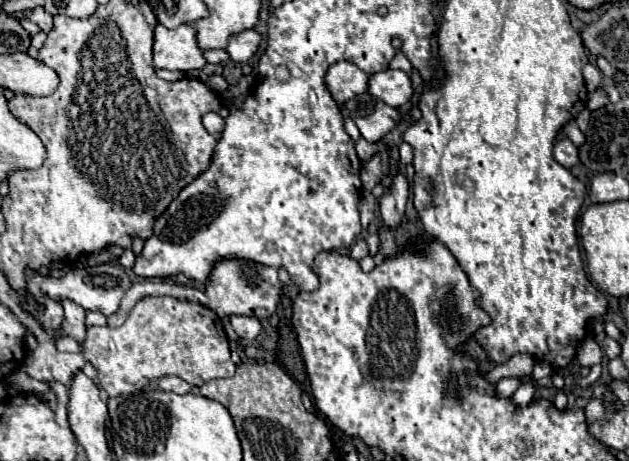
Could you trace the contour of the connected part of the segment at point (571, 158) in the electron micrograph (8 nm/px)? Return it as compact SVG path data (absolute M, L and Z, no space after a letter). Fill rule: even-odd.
M570 139L558 141L558 143L554 145L554 159L556 159L562 167L570 169L572 165L578 163L578 147L576 147Z

